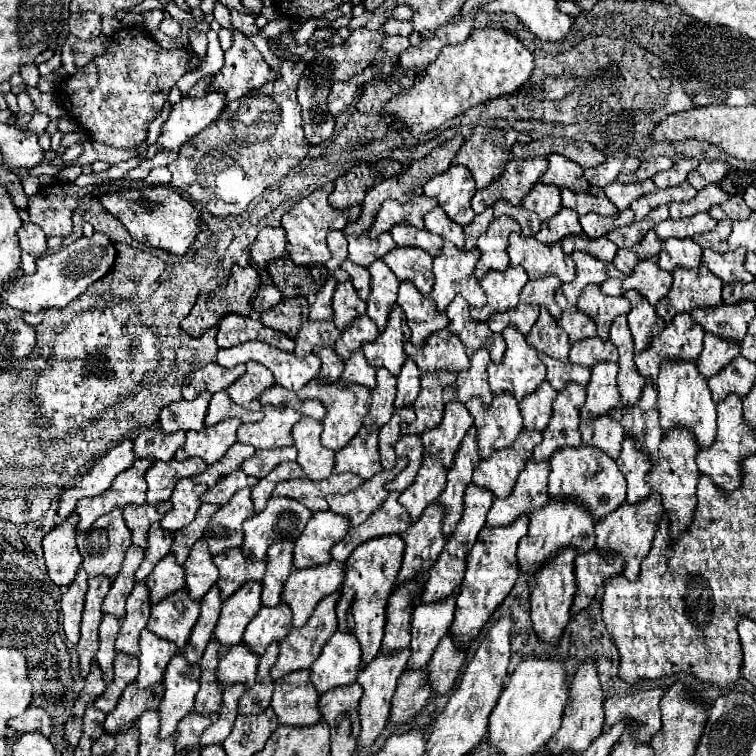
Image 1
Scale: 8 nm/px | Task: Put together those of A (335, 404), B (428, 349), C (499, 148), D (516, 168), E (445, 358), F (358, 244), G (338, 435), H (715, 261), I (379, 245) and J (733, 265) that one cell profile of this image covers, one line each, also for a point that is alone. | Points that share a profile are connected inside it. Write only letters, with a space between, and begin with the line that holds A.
A G
B E
C
D
F I
H J

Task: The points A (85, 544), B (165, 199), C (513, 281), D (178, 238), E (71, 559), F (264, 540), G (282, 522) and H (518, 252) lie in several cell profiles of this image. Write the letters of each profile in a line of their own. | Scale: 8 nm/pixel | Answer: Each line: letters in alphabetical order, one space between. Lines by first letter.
A
B D
C
E
F G
H

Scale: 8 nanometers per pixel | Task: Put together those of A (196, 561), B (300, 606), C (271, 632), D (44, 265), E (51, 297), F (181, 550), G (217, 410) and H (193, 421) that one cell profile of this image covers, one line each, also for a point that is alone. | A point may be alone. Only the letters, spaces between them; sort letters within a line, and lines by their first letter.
A
B
C
D E
F
G
H

